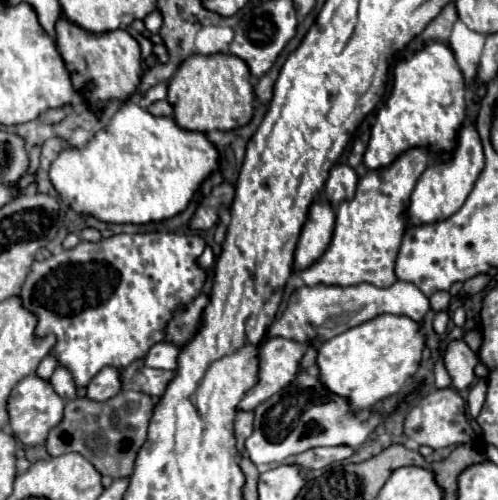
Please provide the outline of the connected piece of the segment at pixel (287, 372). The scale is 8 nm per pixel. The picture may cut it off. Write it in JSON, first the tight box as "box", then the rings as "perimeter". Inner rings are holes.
{"box":[237,339,303,411],"perimeter":[[[269,339],[259,351],[259,381],[237,405],[237,411],[253,411],[261,401],[285,389],[299,373],[303,347],[289,339]]]}

